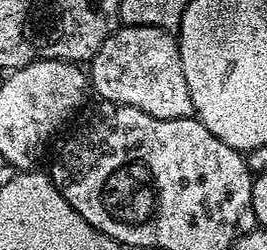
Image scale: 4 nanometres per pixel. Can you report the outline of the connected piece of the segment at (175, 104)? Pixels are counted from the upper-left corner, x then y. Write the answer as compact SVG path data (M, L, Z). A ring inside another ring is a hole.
M130 24L118 27L88 61L87 75L92 91L110 104L135 106L135 110L143 110L143 114L151 114L156 120L194 115L191 90L187 90L187 78L183 78L177 36L162 28Z

